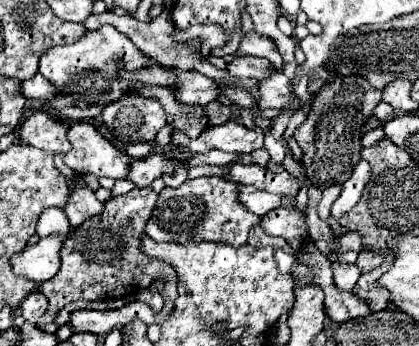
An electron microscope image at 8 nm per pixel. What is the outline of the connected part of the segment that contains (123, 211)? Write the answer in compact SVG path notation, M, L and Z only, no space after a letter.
M151 187L133 189L125 195L113 197L105 203L105 209L99 217L87 219L79 229L75 229L75 237L67 241L67 249L61 253L61 269L55 279L49 279L39 285L39 291L47 297L49 307L41 317L41 323L53 323L59 309L71 301L99 301L99 299L125 299L133 295L137 289L147 289L155 281L163 281L165 287L159 291L165 301L177 299L177 273L171 265L149 259L139 251L139 237L143 235L145 223L151 217L155 207L157 193Z

